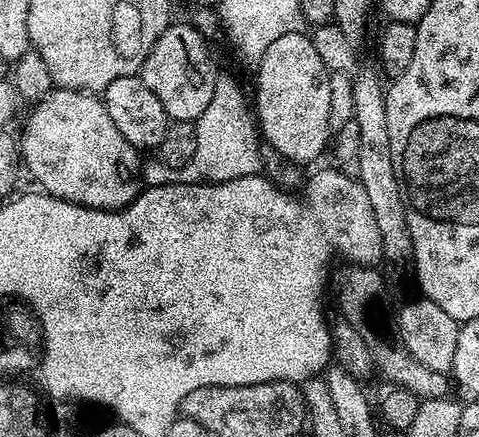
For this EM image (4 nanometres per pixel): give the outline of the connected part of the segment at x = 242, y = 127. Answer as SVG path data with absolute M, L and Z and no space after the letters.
M225 74L218 75L215 94L207 102L207 110L195 121L195 154L182 169L175 172L183 184L218 184L244 176L256 176L262 171L261 147L255 129L251 104L245 101L241 88Z

